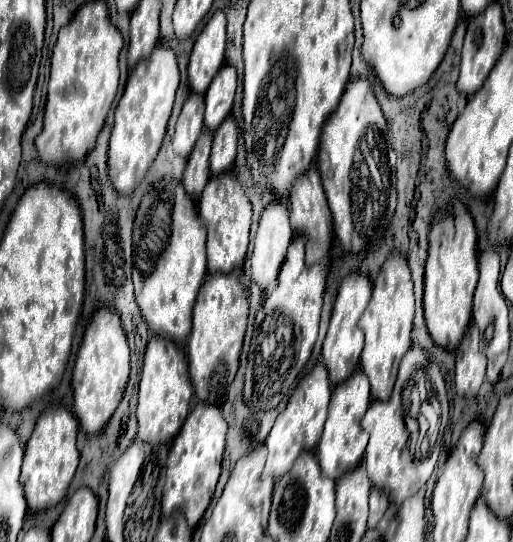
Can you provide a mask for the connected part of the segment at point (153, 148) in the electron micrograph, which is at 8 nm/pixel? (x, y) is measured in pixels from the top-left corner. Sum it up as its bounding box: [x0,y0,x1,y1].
[108,42,180,196]

